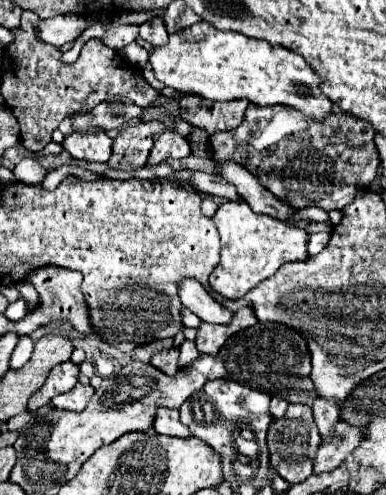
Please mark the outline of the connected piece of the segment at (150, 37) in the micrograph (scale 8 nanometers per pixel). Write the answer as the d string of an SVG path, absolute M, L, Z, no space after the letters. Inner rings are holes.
M154 17L154 19L146 21L146 23L142 23L138 27L138 35L146 43L150 43L152 47L160 47L160 45L168 43L168 31L166 31L166 27L162 23L162 17Z

